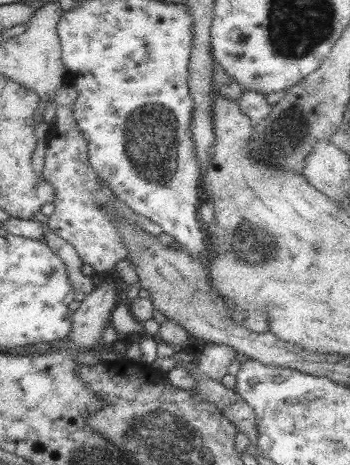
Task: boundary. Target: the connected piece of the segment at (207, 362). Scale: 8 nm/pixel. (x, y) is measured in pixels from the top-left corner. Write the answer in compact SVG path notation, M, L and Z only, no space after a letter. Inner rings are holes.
M210 343L197 357L198 371L209 379L219 381L228 373L227 367L235 360L237 350L228 345Z

